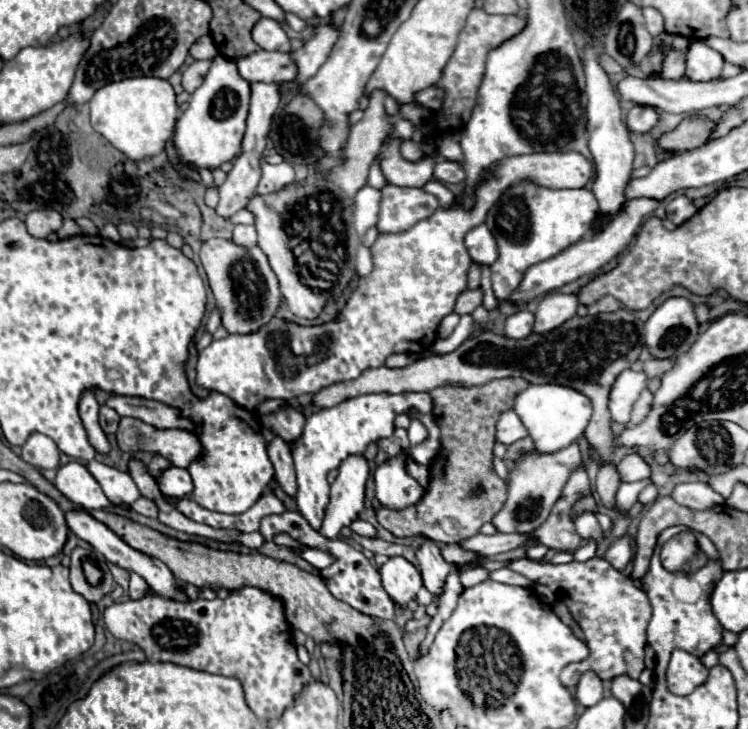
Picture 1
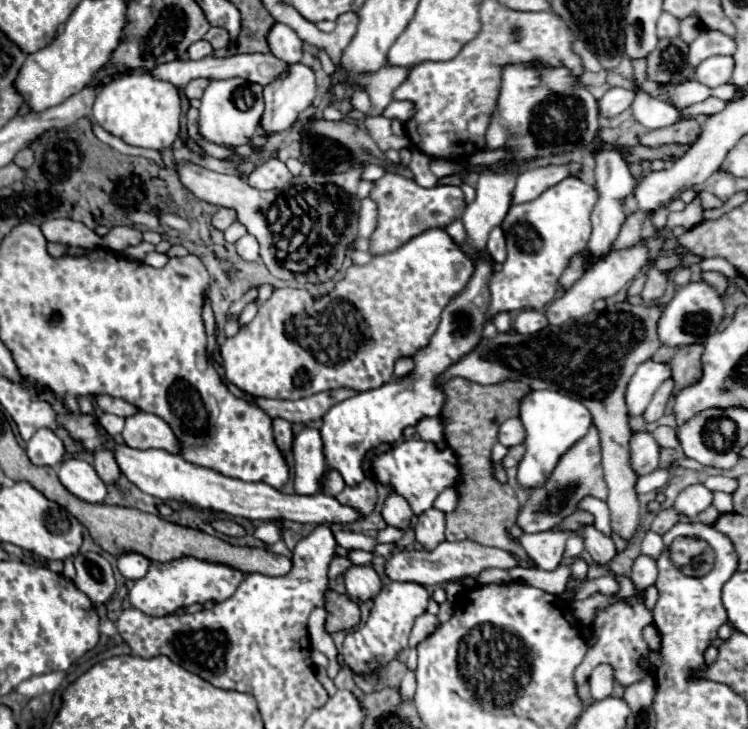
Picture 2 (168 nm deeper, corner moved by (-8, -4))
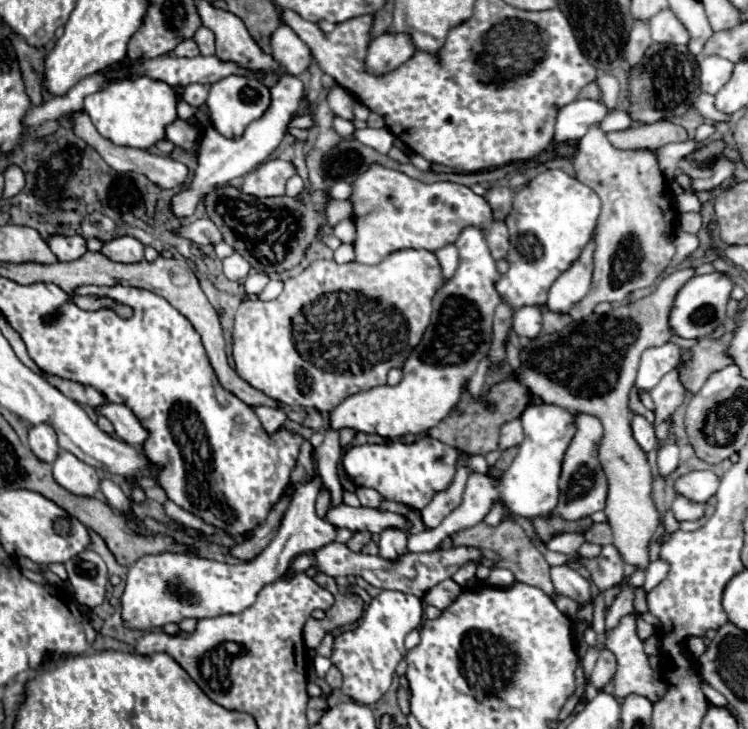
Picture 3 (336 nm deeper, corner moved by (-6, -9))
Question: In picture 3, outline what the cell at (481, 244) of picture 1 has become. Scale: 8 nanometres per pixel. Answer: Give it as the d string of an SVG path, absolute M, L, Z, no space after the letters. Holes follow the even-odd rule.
M372 163L368 171L358 175L358 179L352 183L352 195L348 197L348 201L354 209L354 253L358 263L380 263L386 255L398 249L426 249L436 253L438 249L454 243L462 229L474 225L484 231L494 259L504 259L510 249L506 223L494 219L492 207L486 197L476 195L470 187L460 183L422 183L400 171ZM474 211L480 215L480 219L476 223L470 223L470 219L474 219Z

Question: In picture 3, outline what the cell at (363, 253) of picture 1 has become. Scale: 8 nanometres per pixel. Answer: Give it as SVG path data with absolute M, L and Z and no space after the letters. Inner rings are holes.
M342 243L342 245L334 251L334 261L336 261L336 263L350 263L350 261L354 261L354 247Z

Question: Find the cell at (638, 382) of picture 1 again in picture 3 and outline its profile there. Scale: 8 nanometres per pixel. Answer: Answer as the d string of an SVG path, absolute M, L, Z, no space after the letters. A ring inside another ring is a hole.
M672 341L660 345L660 347L650 347L642 353L638 377L636 377L636 387L650 391L670 369L674 369L680 361L680 347Z

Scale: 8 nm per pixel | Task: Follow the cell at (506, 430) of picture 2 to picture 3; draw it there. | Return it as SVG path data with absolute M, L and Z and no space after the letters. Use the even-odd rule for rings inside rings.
M518 419L502 425L502 429L500 429L500 451L508 449L508 447L516 447L522 441L524 441L524 431L522 431L522 425Z

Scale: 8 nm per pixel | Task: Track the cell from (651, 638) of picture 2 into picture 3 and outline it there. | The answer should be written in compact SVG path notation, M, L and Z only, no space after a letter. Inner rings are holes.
M636 613L636 633L638 633L640 639L646 639L646 637L654 635L654 627L648 625L648 623L642 619L640 613Z

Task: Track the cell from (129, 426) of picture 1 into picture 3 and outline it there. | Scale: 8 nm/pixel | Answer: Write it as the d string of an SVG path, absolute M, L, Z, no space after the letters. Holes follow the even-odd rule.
M104 401L102 405L94 407L94 411L98 415L104 415L112 425L116 435L126 441L128 445L142 445L146 439L146 429L140 425L140 421L136 419L136 415L120 403L112 403L112 401Z

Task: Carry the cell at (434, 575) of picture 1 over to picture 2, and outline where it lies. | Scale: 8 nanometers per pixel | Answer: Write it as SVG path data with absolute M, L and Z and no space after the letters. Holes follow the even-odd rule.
M430 508L424 514L418 516L418 524L414 528L416 542L422 544L424 550L434 550L438 544L442 544L444 538L444 512Z

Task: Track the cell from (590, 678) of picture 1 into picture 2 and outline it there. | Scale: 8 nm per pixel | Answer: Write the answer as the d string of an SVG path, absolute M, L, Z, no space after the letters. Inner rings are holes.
M600 664L592 670L588 684L590 684L590 692L594 700L604 700L612 694L612 684L614 684L614 676L612 676L612 668L608 664Z

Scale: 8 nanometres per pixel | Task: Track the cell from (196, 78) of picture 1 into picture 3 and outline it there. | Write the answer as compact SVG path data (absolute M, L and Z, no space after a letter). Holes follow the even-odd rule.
M200 83L188 85L188 87L184 89L184 95L182 95L182 99L184 99L188 105L192 105L192 107L200 107L200 105L206 101L206 97L208 97L208 87L206 87L206 85L200 85Z

